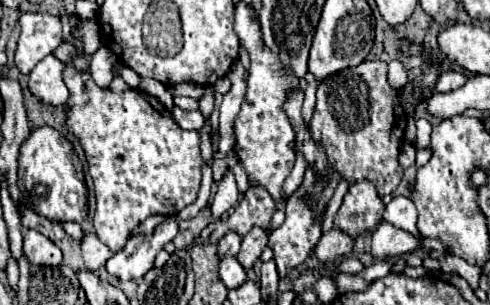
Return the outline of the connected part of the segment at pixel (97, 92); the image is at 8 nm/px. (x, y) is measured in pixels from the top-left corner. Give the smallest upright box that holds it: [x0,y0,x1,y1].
[64,58,202,252]

